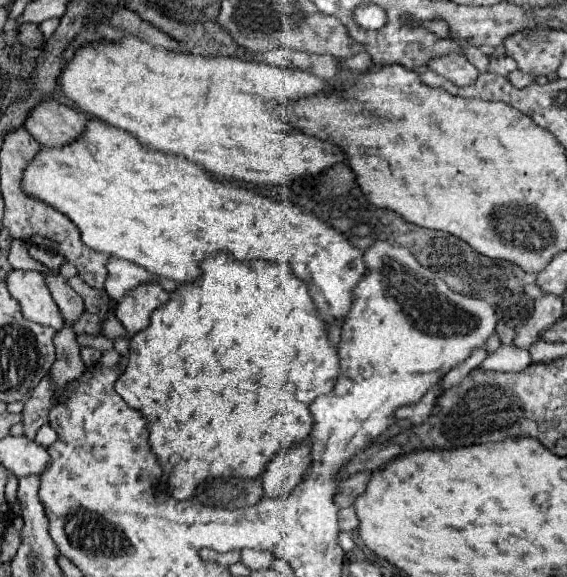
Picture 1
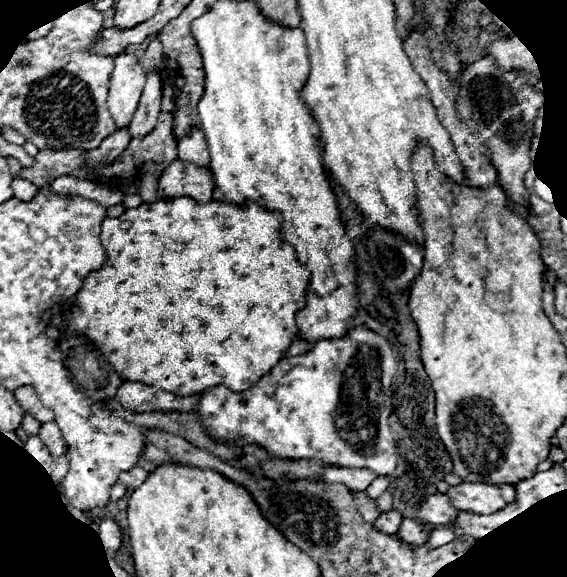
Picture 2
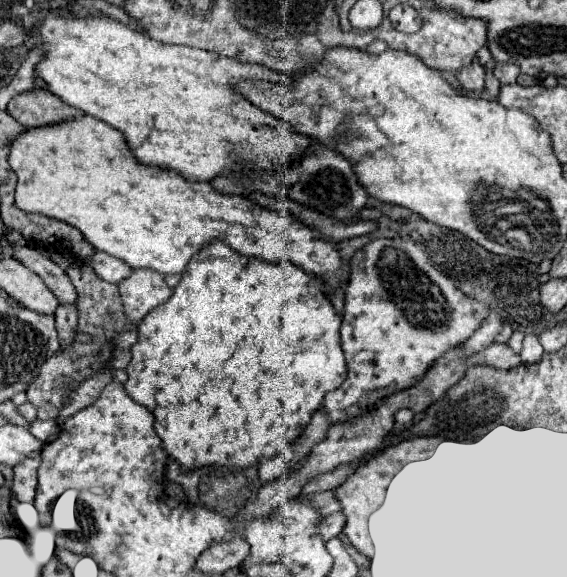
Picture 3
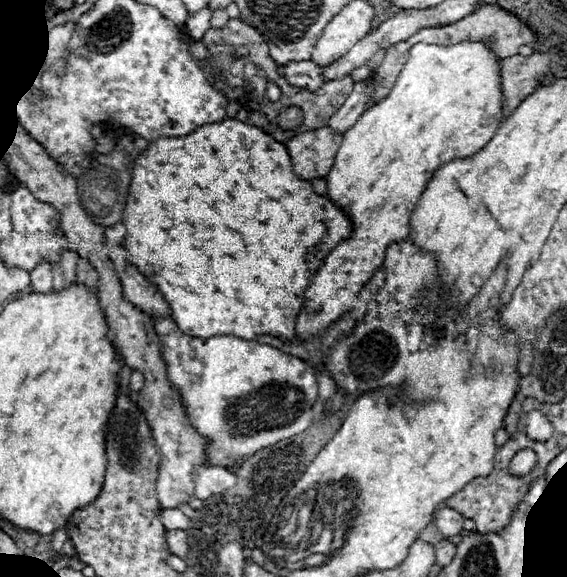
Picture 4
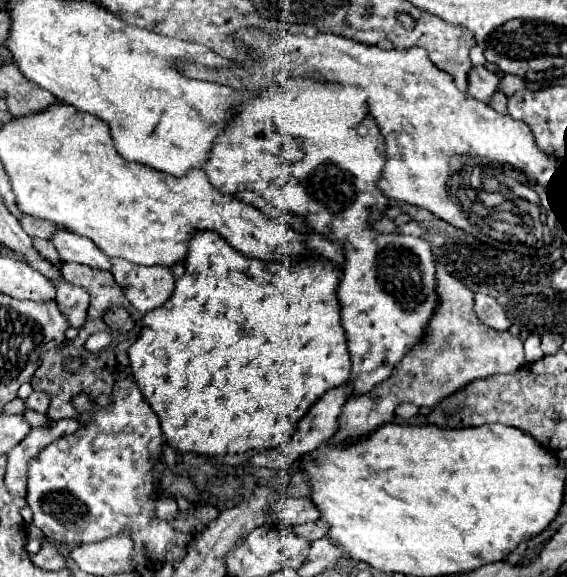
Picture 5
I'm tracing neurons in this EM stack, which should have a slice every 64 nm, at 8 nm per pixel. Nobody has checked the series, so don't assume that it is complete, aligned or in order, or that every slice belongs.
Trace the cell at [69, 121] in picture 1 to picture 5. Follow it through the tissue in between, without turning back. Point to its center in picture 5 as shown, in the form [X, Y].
[24, 99]

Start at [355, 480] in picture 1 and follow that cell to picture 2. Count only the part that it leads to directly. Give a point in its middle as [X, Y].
[153, 458]

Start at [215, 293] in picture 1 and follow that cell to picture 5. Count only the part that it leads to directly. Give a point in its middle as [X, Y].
[230, 364]

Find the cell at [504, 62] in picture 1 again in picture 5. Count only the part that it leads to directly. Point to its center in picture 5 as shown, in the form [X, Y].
[509, 81]

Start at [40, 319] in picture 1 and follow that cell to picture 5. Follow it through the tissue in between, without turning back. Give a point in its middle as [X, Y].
[12, 277]

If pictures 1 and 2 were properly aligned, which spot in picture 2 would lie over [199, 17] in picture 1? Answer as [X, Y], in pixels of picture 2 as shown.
[446, 55]

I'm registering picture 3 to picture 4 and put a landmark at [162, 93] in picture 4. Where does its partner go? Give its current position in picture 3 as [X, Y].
[117, 447]

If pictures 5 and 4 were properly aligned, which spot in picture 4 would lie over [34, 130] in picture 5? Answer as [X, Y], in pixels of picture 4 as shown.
[490, 77]

